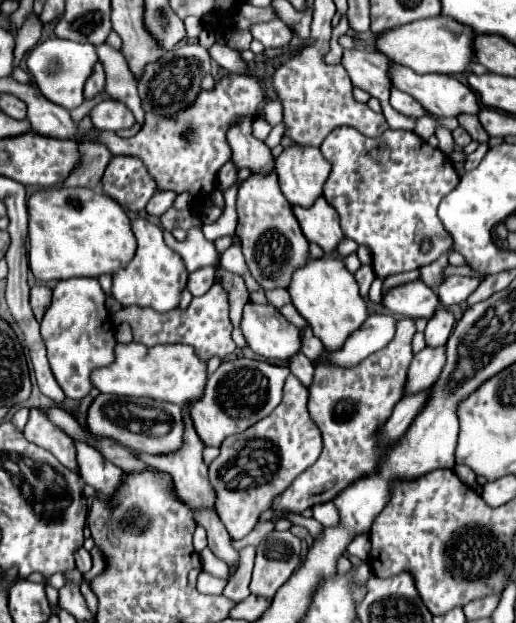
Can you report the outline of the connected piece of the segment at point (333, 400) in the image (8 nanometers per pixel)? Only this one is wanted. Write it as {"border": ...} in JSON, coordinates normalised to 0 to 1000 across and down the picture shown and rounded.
{"border":[[[779,510],[767,517],[767,536],[752,555],[725,565],[694,587],[667,594],[647,587],[616,587],[609,610],[597,623],[597,661],[609,681],[624,693],[624,729],[620,735],[589,754],[543,796],[531,799],[527,819],[550,822],[589,822],[612,809],[651,799],[663,783],[682,777],[690,767],[721,758],[736,722],[729,719],[729,697],[736,684],[756,671],[767,645],[779,639],[779,620],[787,610],[787,594],[798,578],[798,539],[802,514]]]}

